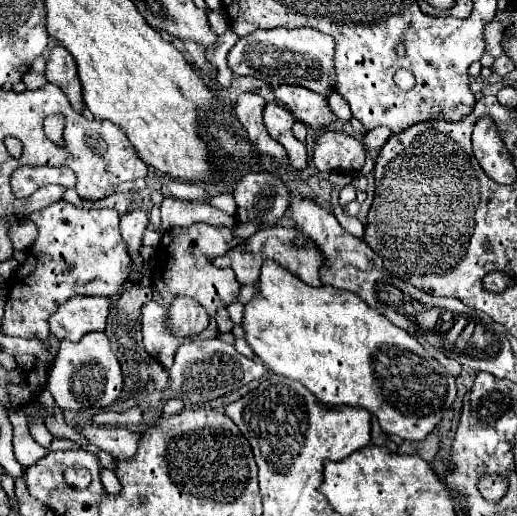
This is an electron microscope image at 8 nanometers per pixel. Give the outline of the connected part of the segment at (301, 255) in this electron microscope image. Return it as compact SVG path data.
M279 225L279 227L257 231L253 237L249 237L243 243L239 243L231 251L227 251L225 255L211 259L211 263L215 267L231 267L235 271L235 275L237 275L241 285L253 285L259 279L259 269L261 269L265 259L273 259L273 261L281 263L287 271L291 271L293 275L297 275L301 281L305 281L311 287L319 287L321 285L321 281L319 281L319 267L323 263L323 257L313 247L313 243L303 239L303 235L295 227Z

